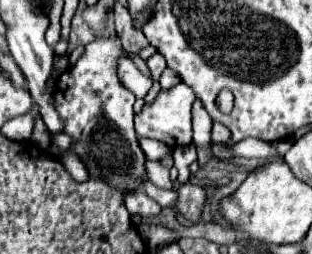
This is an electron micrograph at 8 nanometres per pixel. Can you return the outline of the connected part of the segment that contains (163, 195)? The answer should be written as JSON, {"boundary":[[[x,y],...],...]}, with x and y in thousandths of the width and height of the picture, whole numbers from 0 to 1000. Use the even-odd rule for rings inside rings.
{"boundary":[[[468,717],[462,756],[481,780],[494,780],[519,819],[545,819],[545,827],[571,819],[571,764],[558,748],[519,748],[519,740],[500,740],[487,717]]]}

